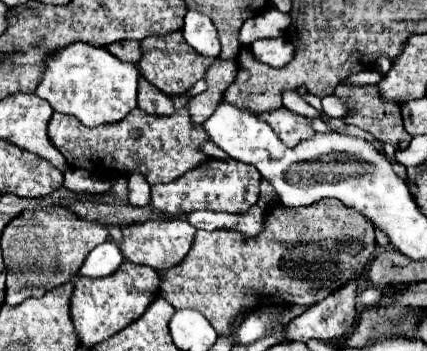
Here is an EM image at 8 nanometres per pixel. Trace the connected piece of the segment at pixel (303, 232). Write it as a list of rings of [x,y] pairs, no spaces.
[[[319,200],[305,208],[281,210],[273,208],[267,214],[265,228],[257,238],[245,238],[233,230],[199,230],[189,254],[175,268],[167,270],[161,280],[161,298],[165,298],[173,308],[193,308],[201,312],[217,334],[229,334],[231,318],[243,308],[267,308],[279,304],[299,304],[311,306],[325,300],[331,292],[343,288],[347,282],[357,280],[365,266],[371,262],[375,252],[375,228],[369,218],[359,216],[349,206],[339,200]]]

